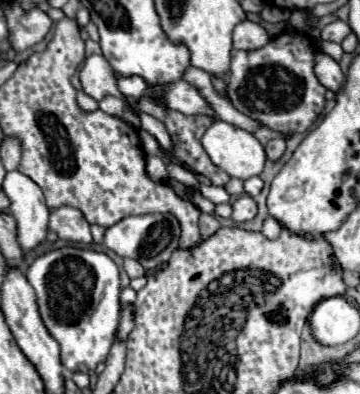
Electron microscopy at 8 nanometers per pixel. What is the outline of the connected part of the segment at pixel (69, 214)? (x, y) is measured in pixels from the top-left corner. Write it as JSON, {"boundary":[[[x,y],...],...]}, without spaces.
{"boundary":[[[59,207],[49,217],[49,229],[59,235],[59,239],[69,243],[85,243],[91,245],[93,237],[89,231],[89,223],[73,207]]]}

